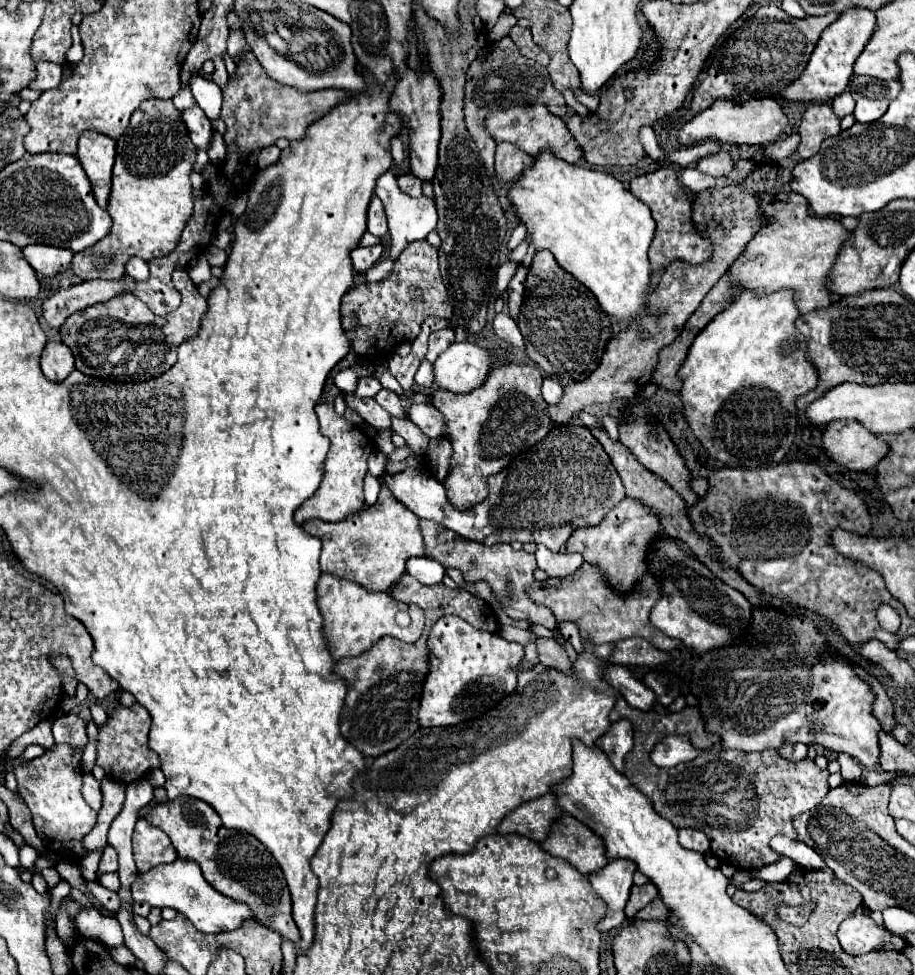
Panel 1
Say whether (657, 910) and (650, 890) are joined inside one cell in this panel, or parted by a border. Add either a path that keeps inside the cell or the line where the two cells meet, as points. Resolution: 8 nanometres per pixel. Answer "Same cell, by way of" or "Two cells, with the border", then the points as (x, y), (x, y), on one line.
Two cells, with the border (633, 920), (633, 917), (643, 907), (646, 907), (658, 896)

